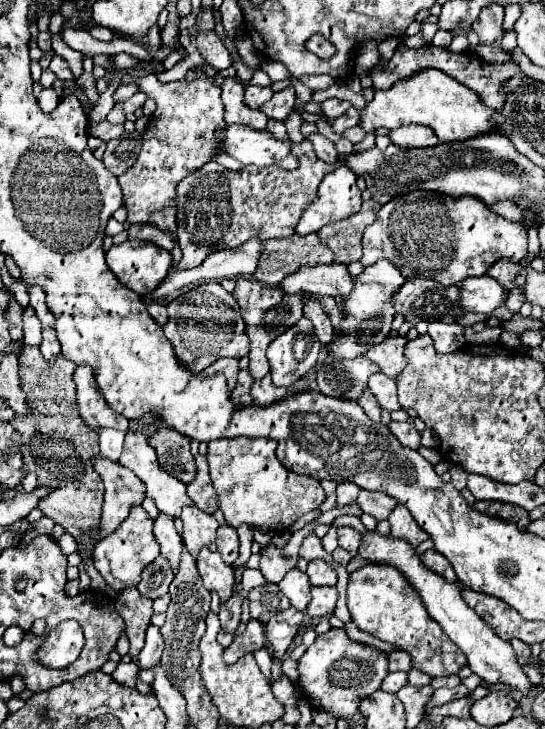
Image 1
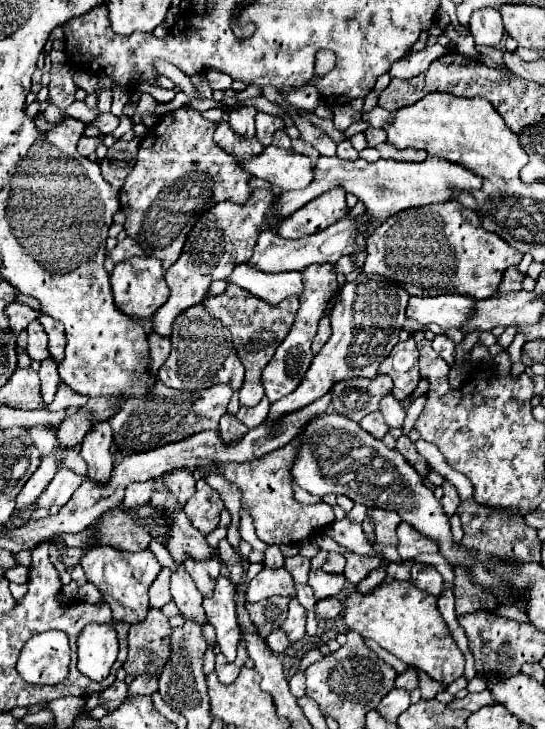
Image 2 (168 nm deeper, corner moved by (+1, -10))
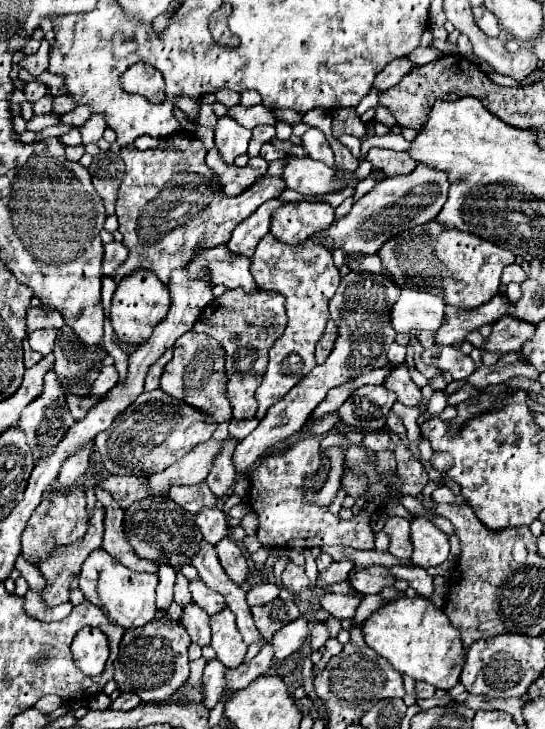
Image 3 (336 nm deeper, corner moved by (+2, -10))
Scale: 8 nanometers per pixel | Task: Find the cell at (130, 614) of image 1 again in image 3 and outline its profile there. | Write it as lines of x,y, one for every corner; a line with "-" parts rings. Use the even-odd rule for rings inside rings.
158,610
156,616
136,630
126,630
114,664
114,682
120,692
136,692
142,702
162,702
172,696
190,674
188,668
190,636
178,620

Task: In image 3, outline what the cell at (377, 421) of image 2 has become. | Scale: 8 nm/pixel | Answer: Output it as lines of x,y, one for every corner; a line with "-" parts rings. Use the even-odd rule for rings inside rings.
370,430
364,436
362,444
372,452
380,452
380,450
392,450
394,452
394,448
396,448
396,444
390,440
388,432
376,432
376,430

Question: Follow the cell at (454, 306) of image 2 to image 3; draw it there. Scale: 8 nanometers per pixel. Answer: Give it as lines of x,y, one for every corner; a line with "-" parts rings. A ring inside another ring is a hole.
404,288
392,304
392,328
396,332
420,332
440,328
444,322
444,300
440,296

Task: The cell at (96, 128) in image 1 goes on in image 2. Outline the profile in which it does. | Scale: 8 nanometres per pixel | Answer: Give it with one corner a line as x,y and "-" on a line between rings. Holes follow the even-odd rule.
83,136
81,140
79,140
79,152
83,154
83,156
89,156
89,154
93,154
95,150
97,150
97,146
99,146
99,138
89,138
89,136

